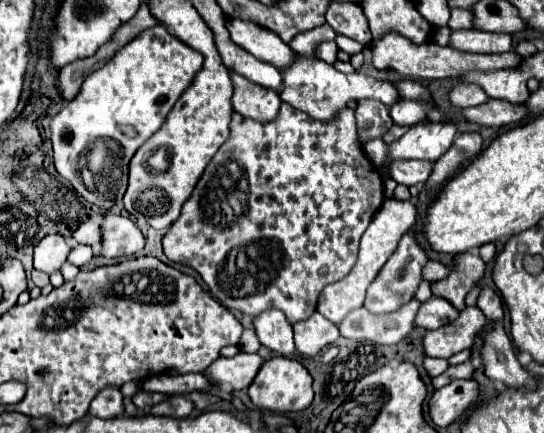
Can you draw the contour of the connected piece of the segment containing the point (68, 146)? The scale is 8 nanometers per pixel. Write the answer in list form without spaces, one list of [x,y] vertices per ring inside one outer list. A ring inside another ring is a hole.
[[[163,25],[137,35],[109,63],[91,73],[77,97],[51,119],[57,173],[87,201],[93,201],[101,209],[113,207],[125,195],[129,159],[165,123],[167,113],[191,85],[201,65],[203,55],[167,33]],[[115,125],[131,125],[135,135],[129,137]]]

